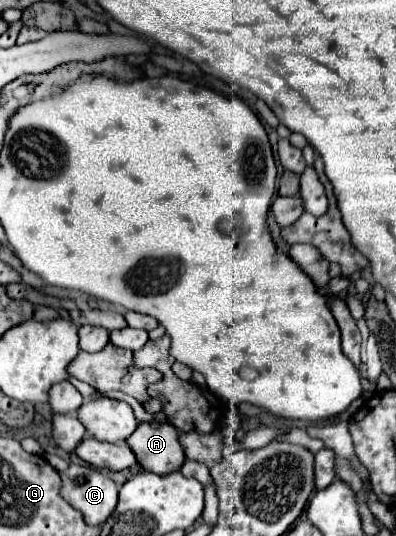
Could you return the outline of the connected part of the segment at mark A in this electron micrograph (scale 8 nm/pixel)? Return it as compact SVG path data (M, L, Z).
M140 423L126 443L144 471L168 475L184 463L178 431L170 423Z

